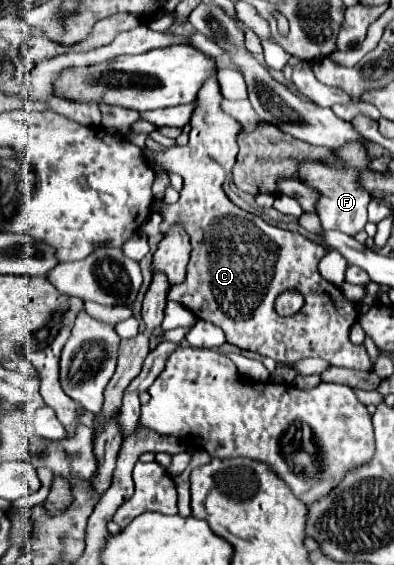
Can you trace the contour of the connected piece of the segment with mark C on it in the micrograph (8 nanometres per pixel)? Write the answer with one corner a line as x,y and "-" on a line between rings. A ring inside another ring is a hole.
211,78
201,88
201,94
197,96
197,110
191,118
191,132
189,132
189,144
185,148
169,148
167,152
161,152
155,156
155,162
165,166
169,172
177,172
183,176
183,190
181,198
175,204
161,204
156,201
152,206
152,213
163,216
161,232
167,232
173,224
183,224
183,228
191,236
191,260
187,264
186,279
183,283
174,285
169,290
169,300
175,300
183,306
187,306
195,316
201,320
213,322
219,326
227,342
241,348
259,352
263,356
271,356
277,362
275,372
271,372
271,382
285,382
291,384
297,378
297,370
293,368
295,362
311,356
319,356
331,366
343,366
353,370
371,370
371,360
365,352
365,346
355,346
349,340
349,330
359,318
359,306
357,302
345,298
341,288
323,288
323,276
319,274
317,264
327,254
325,244
311,242
309,238
301,236
299,232
289,232
275,228
267,224
263,218
245,212
237,208
227,194
223,192
223,182
229,176
235,156
237,156
237,130
241,130
241,124
229,118
221,108
221,92
217,86
217,78
-
287,288
295,288
305,296
305,306
301,312
289,318
281,318
275,314
273,302
277,294
281,294

